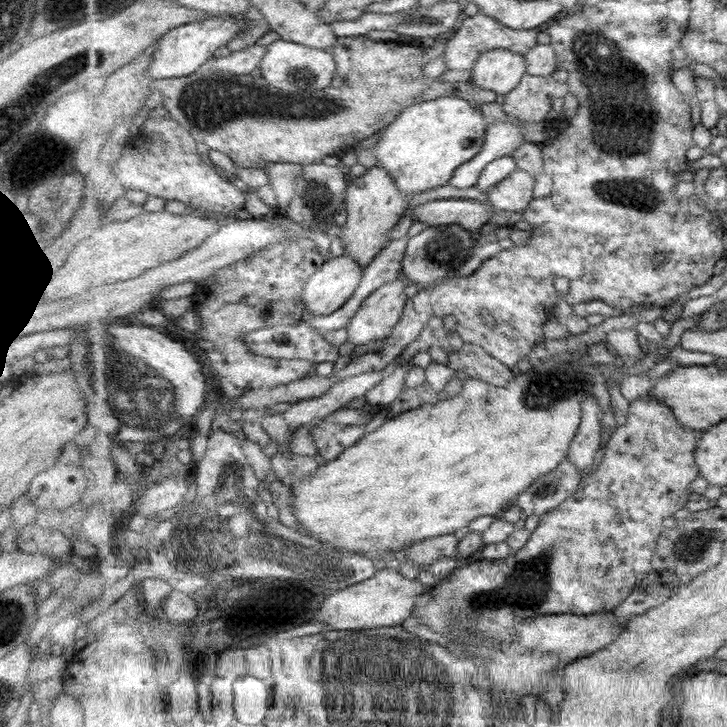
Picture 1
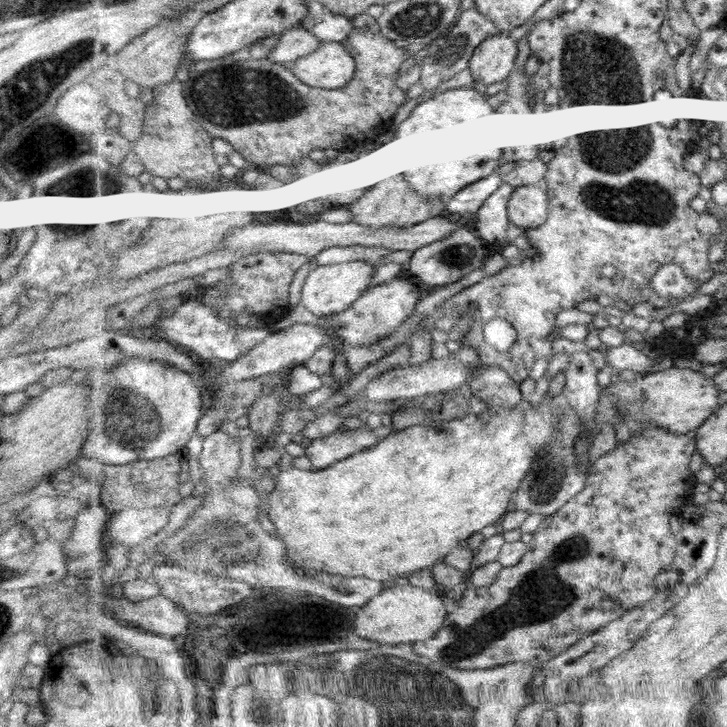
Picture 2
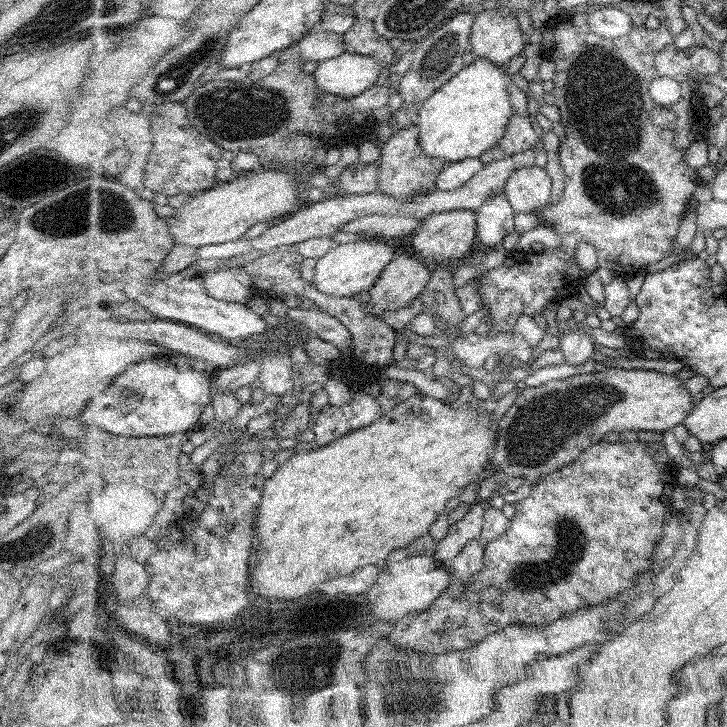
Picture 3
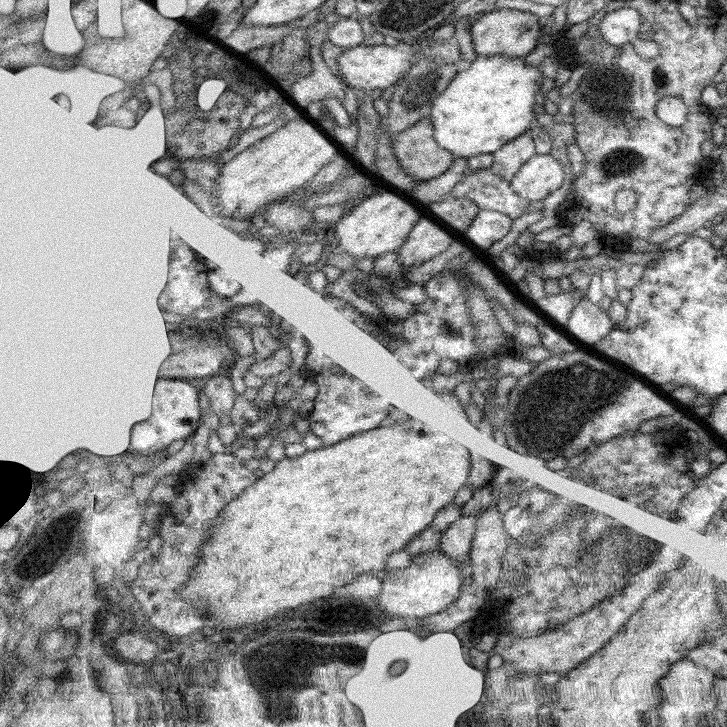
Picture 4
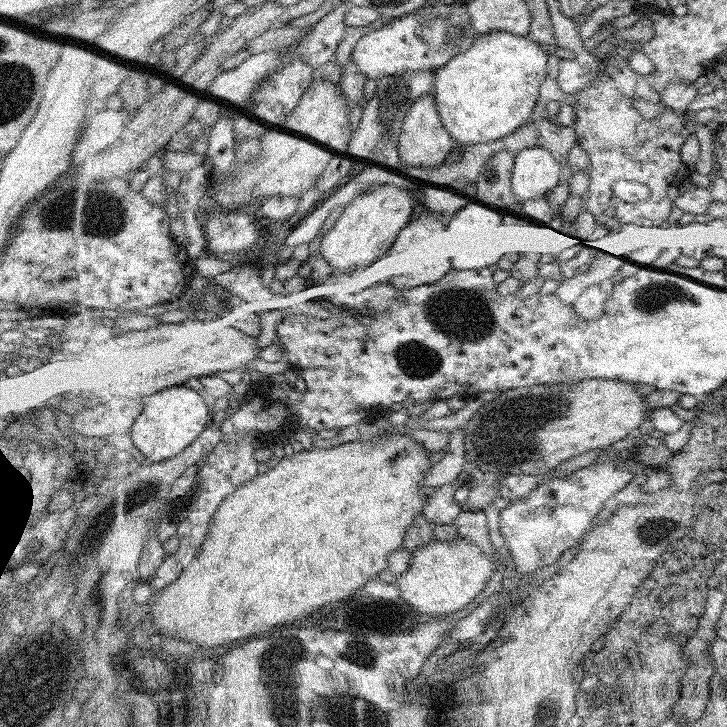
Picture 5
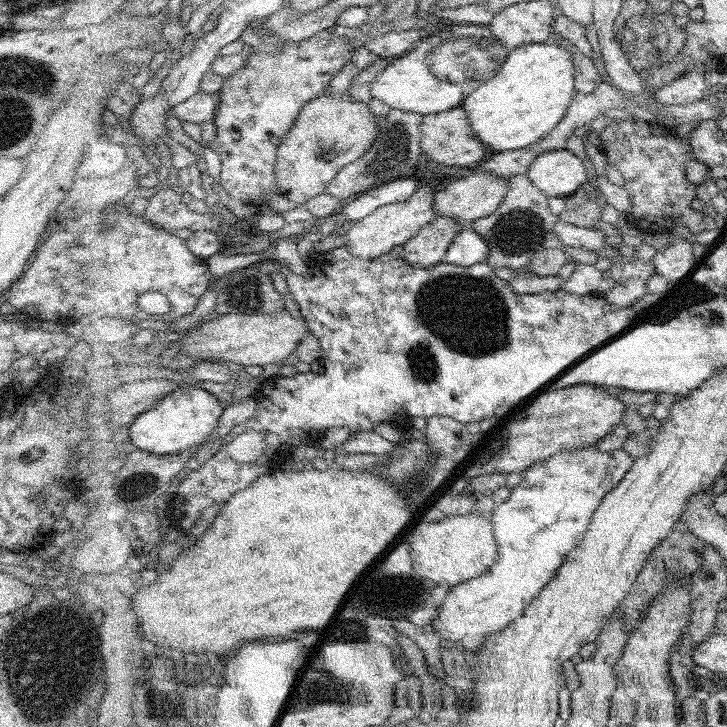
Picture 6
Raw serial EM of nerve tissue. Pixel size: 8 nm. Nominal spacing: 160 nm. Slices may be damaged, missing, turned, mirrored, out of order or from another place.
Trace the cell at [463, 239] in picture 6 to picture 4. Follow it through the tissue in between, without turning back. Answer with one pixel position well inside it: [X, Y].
[491, 227]

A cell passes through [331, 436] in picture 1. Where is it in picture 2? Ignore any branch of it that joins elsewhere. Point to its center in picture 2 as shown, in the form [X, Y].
[322, 453]

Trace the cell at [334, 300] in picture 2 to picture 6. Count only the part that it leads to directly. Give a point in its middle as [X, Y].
[398, 224]

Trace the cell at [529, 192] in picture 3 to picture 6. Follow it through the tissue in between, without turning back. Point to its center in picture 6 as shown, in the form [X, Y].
[559, 173]

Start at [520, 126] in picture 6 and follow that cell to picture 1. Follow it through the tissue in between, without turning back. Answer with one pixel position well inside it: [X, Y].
[422, 150]

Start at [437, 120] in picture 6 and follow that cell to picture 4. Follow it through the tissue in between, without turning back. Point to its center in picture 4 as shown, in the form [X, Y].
[421, 155]

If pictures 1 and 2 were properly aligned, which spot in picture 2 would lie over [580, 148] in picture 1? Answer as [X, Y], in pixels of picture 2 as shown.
[577, 163]

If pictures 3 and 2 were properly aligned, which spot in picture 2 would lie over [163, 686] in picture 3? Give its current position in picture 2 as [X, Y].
[173, 685]

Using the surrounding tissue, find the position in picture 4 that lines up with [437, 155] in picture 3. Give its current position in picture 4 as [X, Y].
[434, 156]

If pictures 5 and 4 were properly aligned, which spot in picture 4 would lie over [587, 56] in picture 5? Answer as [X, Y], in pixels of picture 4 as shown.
[601, 55]

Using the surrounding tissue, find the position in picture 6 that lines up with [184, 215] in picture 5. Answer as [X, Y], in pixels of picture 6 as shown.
[198, 224]

